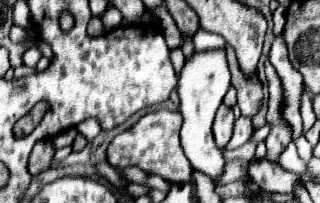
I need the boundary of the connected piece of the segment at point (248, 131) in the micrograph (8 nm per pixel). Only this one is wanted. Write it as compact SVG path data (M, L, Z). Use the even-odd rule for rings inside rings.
M239 117L235 121L235 127L233 127L233 137L225 145L225 149L237 149L237 147L241 147L243 143L247 143L251 139L251 135L253 135L251 121L247 121L247 117Z

